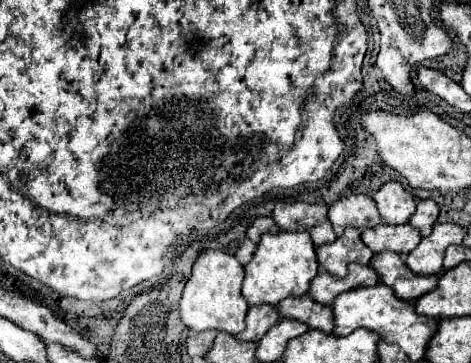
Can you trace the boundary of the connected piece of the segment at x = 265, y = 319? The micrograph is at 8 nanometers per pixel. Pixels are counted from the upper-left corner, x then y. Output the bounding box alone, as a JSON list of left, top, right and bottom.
[234,305,280,341]

